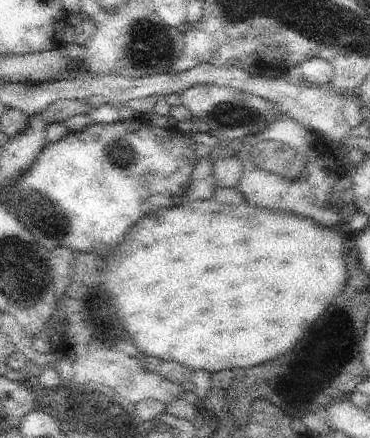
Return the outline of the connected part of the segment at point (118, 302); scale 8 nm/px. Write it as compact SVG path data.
M215 198L186 201L185 204L161 208L145 216L135 224L133 230L129 230L127 238L104 258L105 272L101 274L101 288L113 302L111 306L117 312L117 318L121 320L125 332L131 340L135 340L141 352L157 356L162 362L174 362L192 370L206 370L209 373L226 369L233 371L235 368L253 368L253 364L263 364L289 352L297 344L297 340L305 336L305 330L309 330L313 322L323 314L323 310L341 295L341 290L348 280L345 248L344 236L338 228L325 228L311 217L301 216L300 213L271 210L248 204L246 201L238 206L220 204Z

